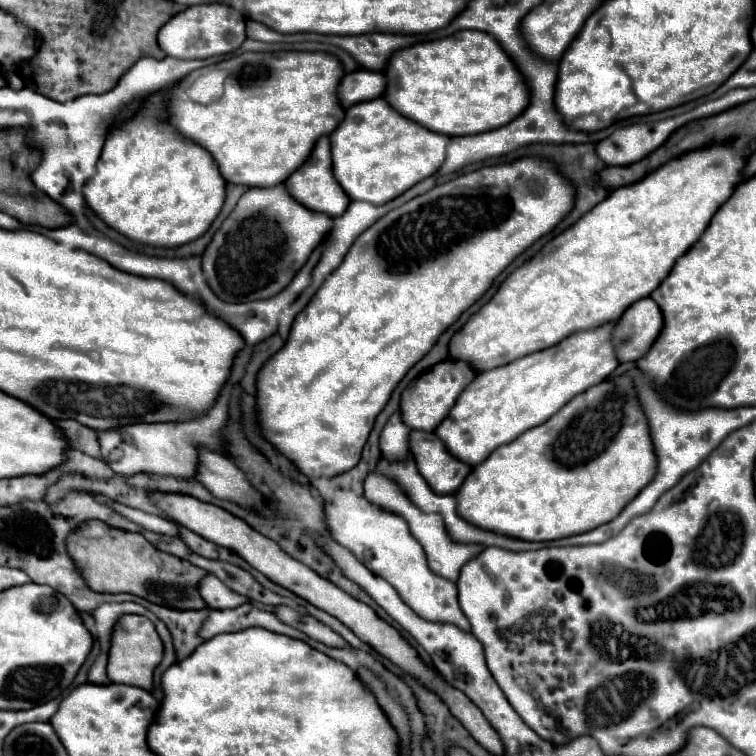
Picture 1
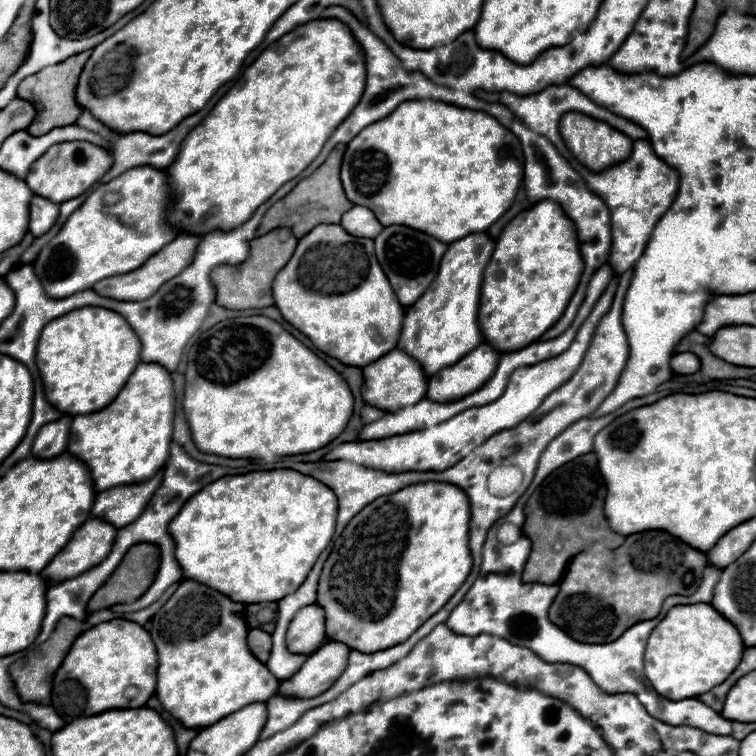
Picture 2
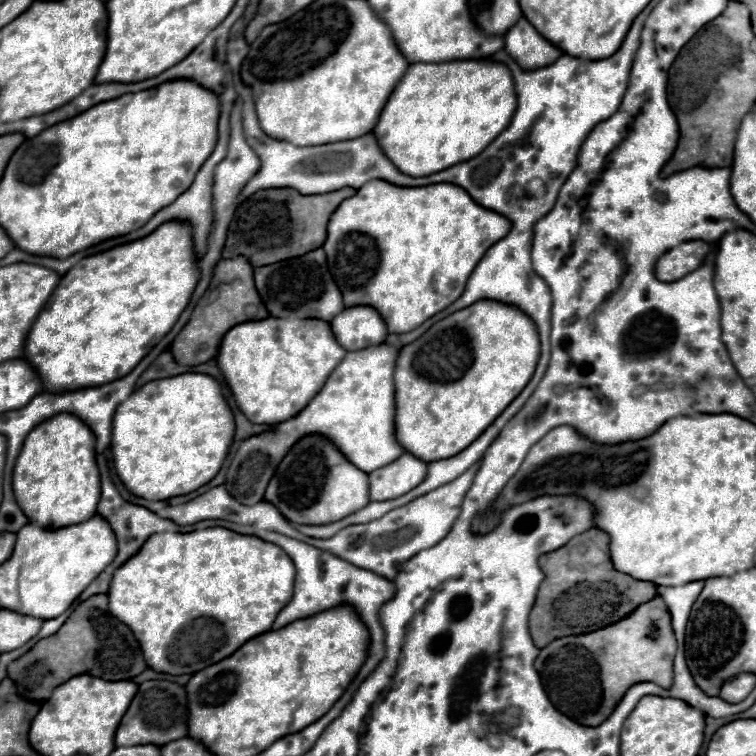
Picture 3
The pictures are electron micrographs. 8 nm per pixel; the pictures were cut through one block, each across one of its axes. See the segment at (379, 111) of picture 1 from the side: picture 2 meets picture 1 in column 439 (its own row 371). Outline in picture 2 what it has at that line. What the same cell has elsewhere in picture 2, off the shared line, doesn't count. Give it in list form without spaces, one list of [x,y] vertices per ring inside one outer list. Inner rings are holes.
[[[140,362],[126,386],[106,408],[72,420],[66,450],[88,464],[96,492],[144,482],[164,466],[172,444],[174,404],[176,398],[170,372],[160,364]]]

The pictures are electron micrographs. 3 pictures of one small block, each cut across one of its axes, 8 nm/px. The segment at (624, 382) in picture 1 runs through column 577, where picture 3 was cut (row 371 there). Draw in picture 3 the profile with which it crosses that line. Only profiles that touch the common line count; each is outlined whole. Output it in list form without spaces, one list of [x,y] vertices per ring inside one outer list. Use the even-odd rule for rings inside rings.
[[[478,300],[478,302],[470,304],[468,308],[456,310],[454,314],[446,316],[444,320],[440,320],[432,328],[428,328],[418,340],[414,340],[412,344],[408,344],[400,350],[398,364],[396,364],[396,374],[394,374],[394,382],[396,382],[396,436],[398,436],[398,442],[406,448],[406,452],[410,452],[410,454],[414,454],[414,456],[418,456],[426,462],[450,458],[450,456],[462,452],[462,448],[468,448],[494,422],[494,416],[498,416],[498,412],[504,412],[510,406],[510,402],[522,392],[522,388],[530,382],[530,378],[536,370],[538,358],[540,358],[540,340],[538,340],[536,324],[520,308],[516,308],[512,304],[502,304],[498,300]]]

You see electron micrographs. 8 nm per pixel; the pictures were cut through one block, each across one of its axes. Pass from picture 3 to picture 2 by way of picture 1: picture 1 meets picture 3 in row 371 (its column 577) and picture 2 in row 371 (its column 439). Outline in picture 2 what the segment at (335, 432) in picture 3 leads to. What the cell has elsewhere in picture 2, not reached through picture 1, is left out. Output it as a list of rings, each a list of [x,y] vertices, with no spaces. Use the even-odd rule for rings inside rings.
[[[486,232],[470,234],[452,242],[446,250],[446,256],[442,256],[434,284],[430,284],[430,288],[416,300],[416,304],[406,310],[398,348],[418,358],[428,378],[438,372],[438,368],[446,368],[446,364],[452,364],[458,360],[458,356],[464,356],[470,352],[470,348],[476,348],[482,342],[482,332],[478,326],[480,286],[494,244],[496,242]]]

